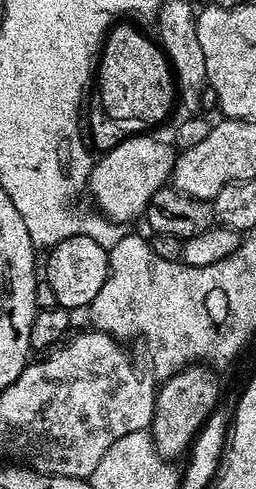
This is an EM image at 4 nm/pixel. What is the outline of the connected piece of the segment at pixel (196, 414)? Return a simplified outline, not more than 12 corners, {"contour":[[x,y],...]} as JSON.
{"contour":[[190,364],[159,385],[150,431],[164,459],[196,443],[220,380]]}

